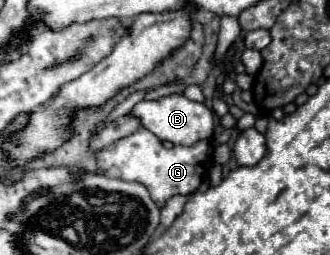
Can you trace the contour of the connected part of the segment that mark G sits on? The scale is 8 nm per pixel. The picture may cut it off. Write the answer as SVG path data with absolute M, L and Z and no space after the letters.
M139 129L139 131L131 133L129 137L119 139L115 143L115 147L99 151L97 167L103 171L117 167L121 171L121 179L143 183L149 189L153 201L161 207L173 195L193 193L199 187L199 183L207 177L207 171L211 167L211 143L201 141L191 147L165 149L163 143L151 131Z

